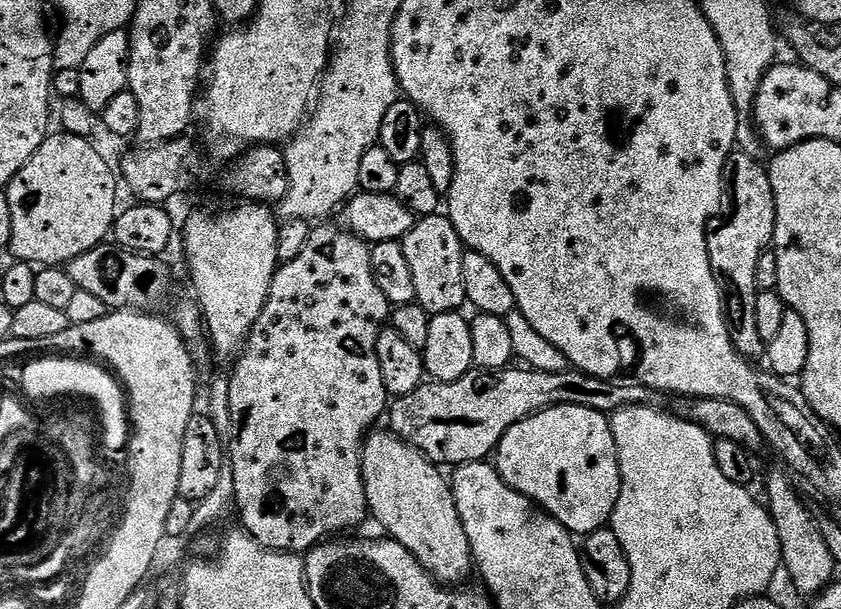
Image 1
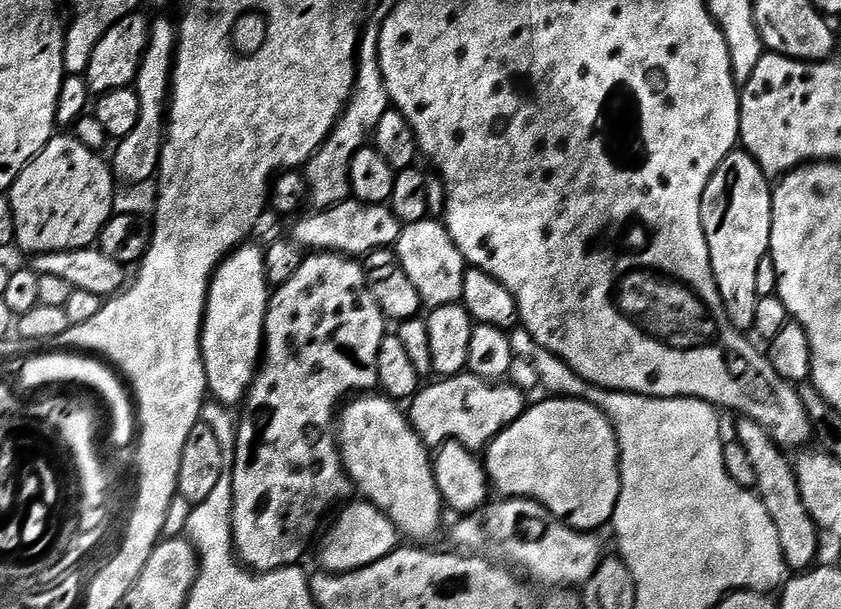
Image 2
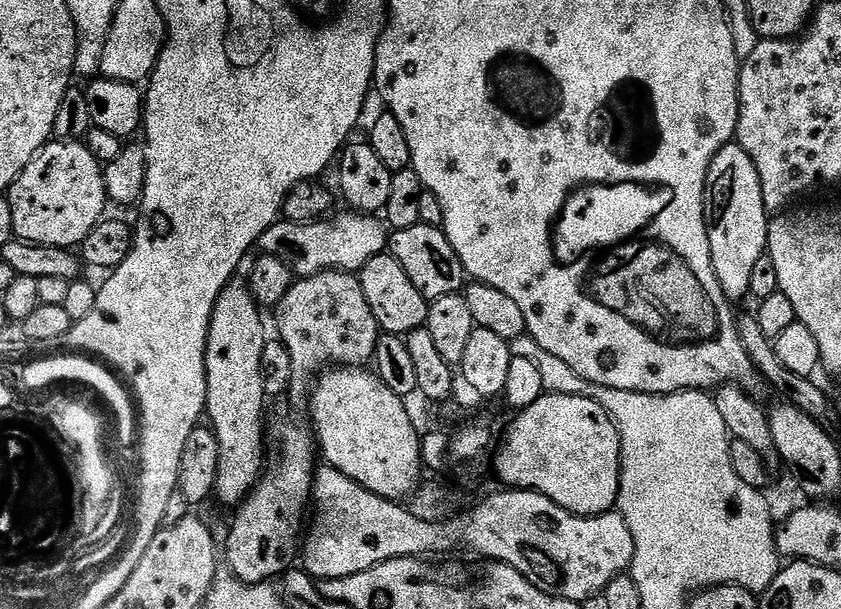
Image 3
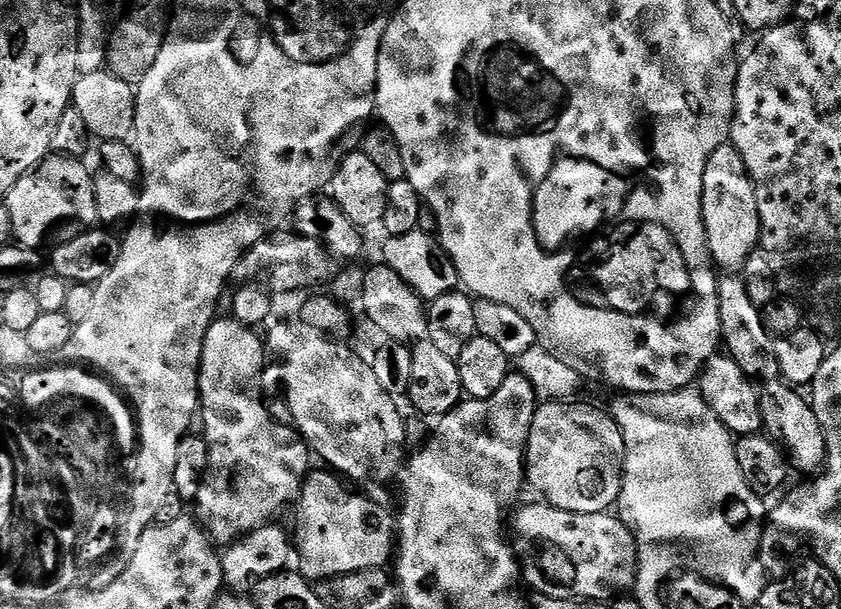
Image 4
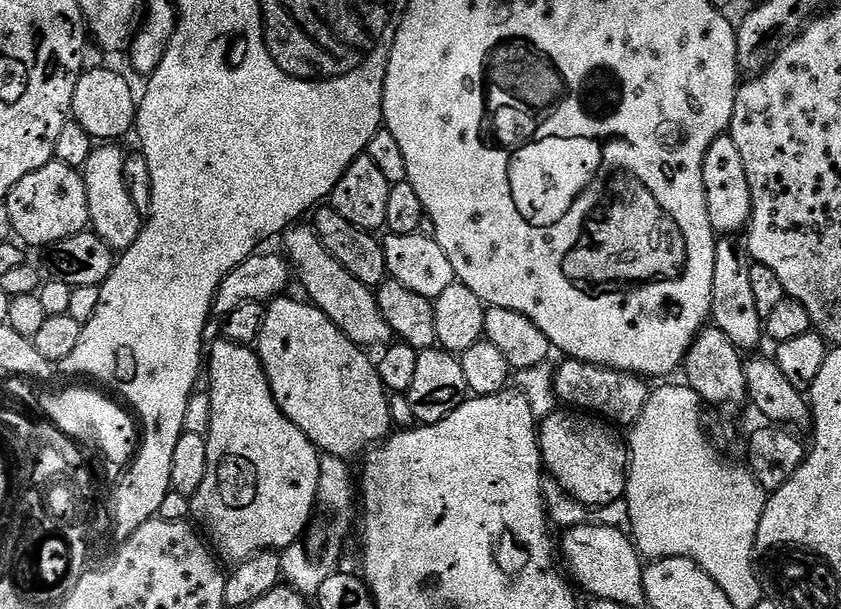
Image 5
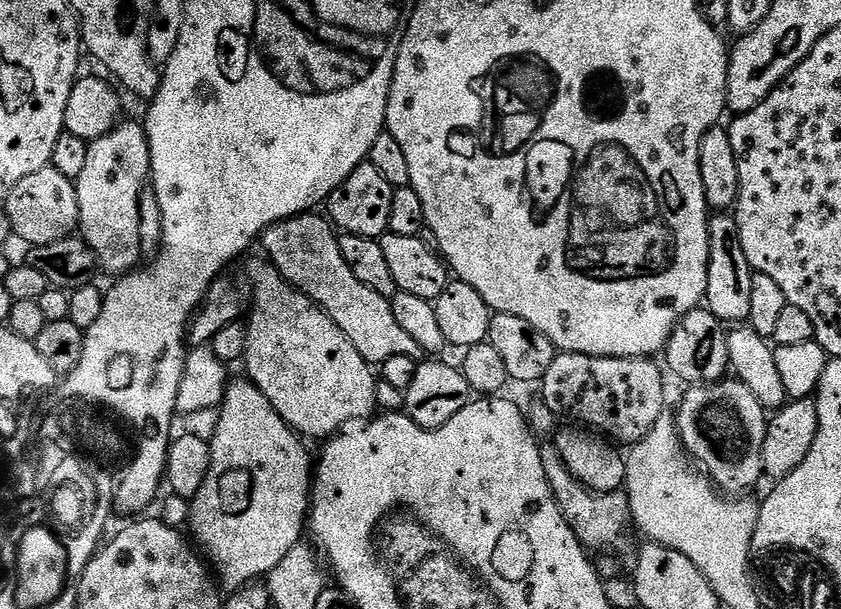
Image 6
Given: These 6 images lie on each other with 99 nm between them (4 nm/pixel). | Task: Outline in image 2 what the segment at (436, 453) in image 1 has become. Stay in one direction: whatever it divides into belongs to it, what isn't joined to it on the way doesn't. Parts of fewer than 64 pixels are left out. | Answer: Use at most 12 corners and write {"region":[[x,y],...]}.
{"region":[[471,374],[425,383],[406,408],[429,446],[484,450],[525,389]]}

